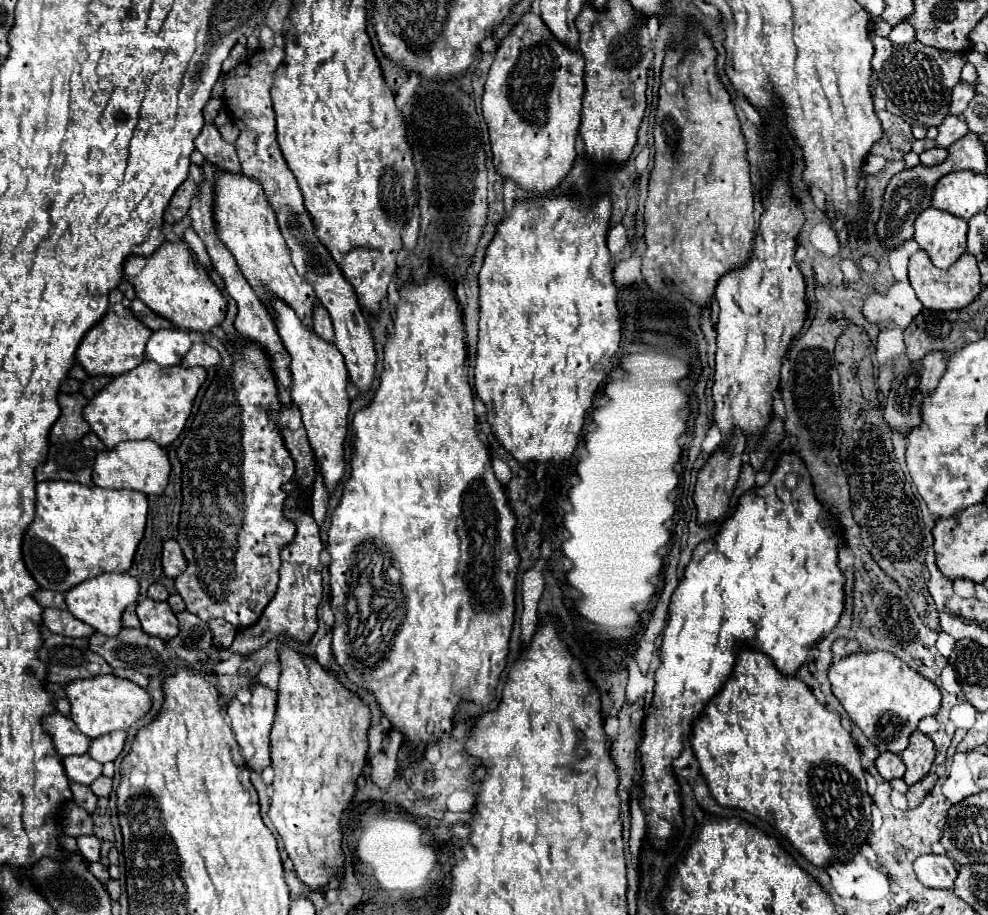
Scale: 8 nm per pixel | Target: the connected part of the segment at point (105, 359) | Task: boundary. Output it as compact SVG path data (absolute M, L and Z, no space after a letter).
M116 303L106 311L104 319L84 335L84 339L76 351L76 359L86 369L88 375L116 377L116 375L122 375L122 373L134 369L136 365L140 365L146 359L144 349L146 349L150 335L152 335L152 331L142 321L138 321L130 309L126 309L122 303Z

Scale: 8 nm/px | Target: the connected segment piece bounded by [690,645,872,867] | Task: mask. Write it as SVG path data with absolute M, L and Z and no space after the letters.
M740 645L738 653L736 653L736 663L734 663L734 671L730 675L730 679L724 683L724 687L720 689L718 695L714 695L708 705L702 709L702 713L698 715L698 719L692 723L692 735L690 735L690 743L692 743L692 751L698 759L700 765L700 773L706 779L714 799L724 805L724 807L736 807L736 809L744 809L752 815L758 815L760 819L768 821L770 825L774 825L782 835L786 835L790 839L790 843L814 865L824 867L830 861L850 861L856 851L858 845L864 843L870 835L870 827L872 827L872 819L870 819L870 807L872 807L872 799L866 791L866 779L864 779L864 769L860 765L860 753L858 749L852 745L852 737L850 733L842 727L840 715L836 711L826 709L812 693L812 689L798 677L790 677L780 673L774 665L772 659L766 657L762 651L758 649L750 649L748 645Z

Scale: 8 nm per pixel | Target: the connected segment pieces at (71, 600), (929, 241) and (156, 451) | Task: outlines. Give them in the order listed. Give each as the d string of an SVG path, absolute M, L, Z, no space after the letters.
M110 573L110 575L98 575L94 579L88 579L88 581L76 585L72 589L72 593L70 591L66 593L66 605L68 605L68 611L74 617L78 617L80 621L88 623L96 631L104 633L106 637L116 637L122 629L122 613L126 611L128 605L138 601L138 595L140 595L138 579L134 579L128 573L124 573L124 575Z
M928 207L914 221L914 239L938 269L948 269L966 251L968 223Z
M124 441L110 451L98 453L92 479L98 487L104 489L134 489L146 495L162 495L170 479L170 463L164 449L152 441Z

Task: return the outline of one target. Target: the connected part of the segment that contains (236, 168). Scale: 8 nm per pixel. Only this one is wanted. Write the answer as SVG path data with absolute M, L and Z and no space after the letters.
M216 123L204 125L202 133L196 137L196 149L204 155L204 159L218 169L240 173L240 161L236 155L236 149L230 149L230 145L222 139Z

